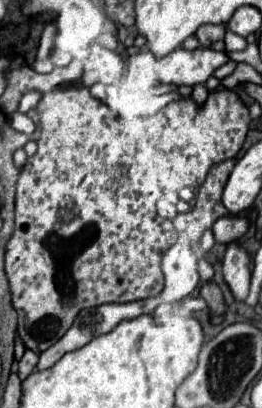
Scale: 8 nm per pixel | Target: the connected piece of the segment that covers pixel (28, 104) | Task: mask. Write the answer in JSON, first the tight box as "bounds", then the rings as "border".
{"bounds":[19,91,41,113],"border":[[[37,91],[25,93],[23,99],[21,99],[21,103],[19,103],[19,111],[21,111],[21,113],[27,113],[29,109],[33,109],[33,107],[37,106],[39,99],[41,99],[41,93],[37,93]]]}

